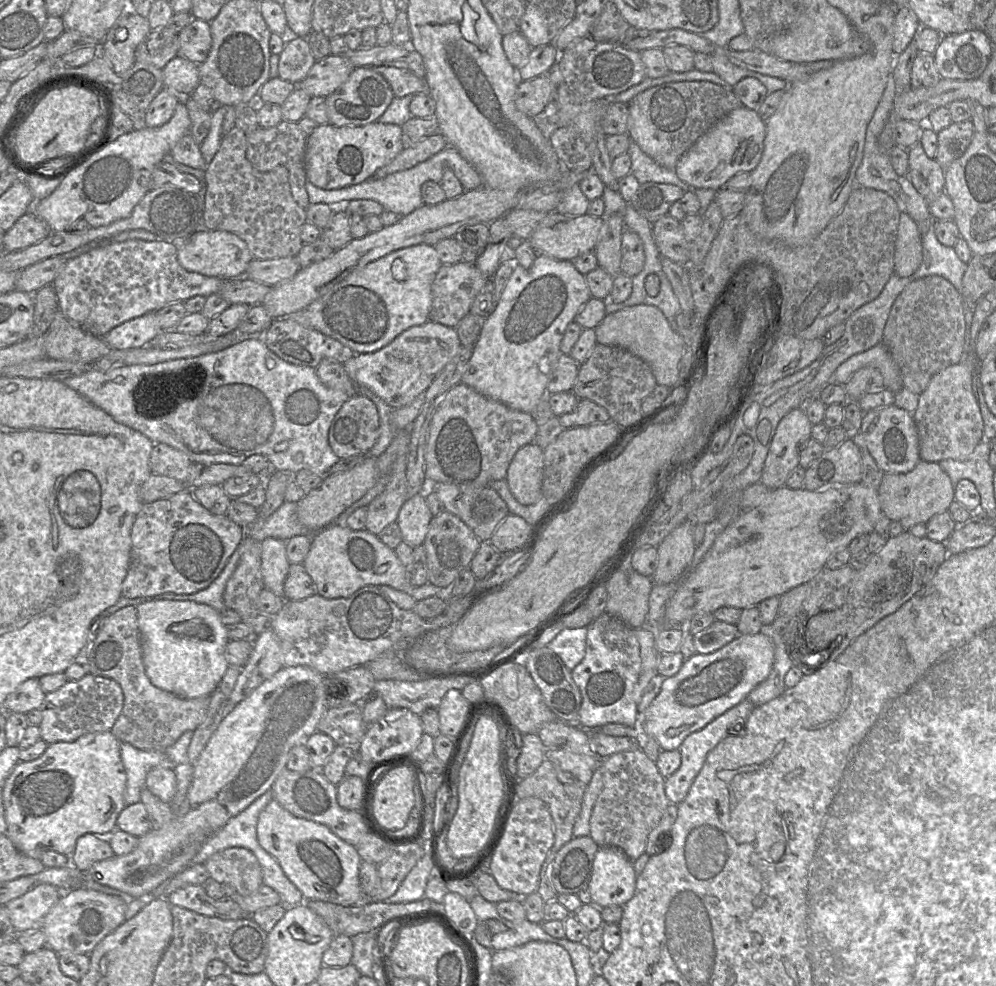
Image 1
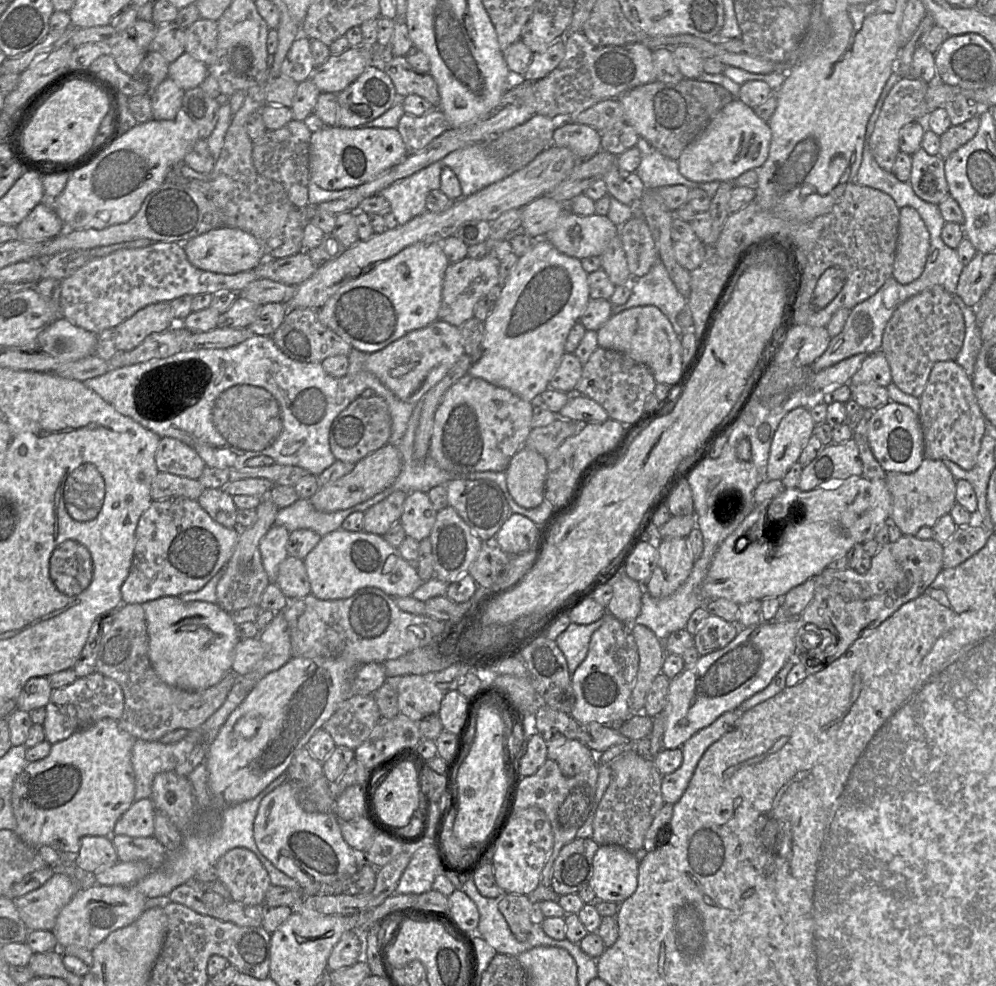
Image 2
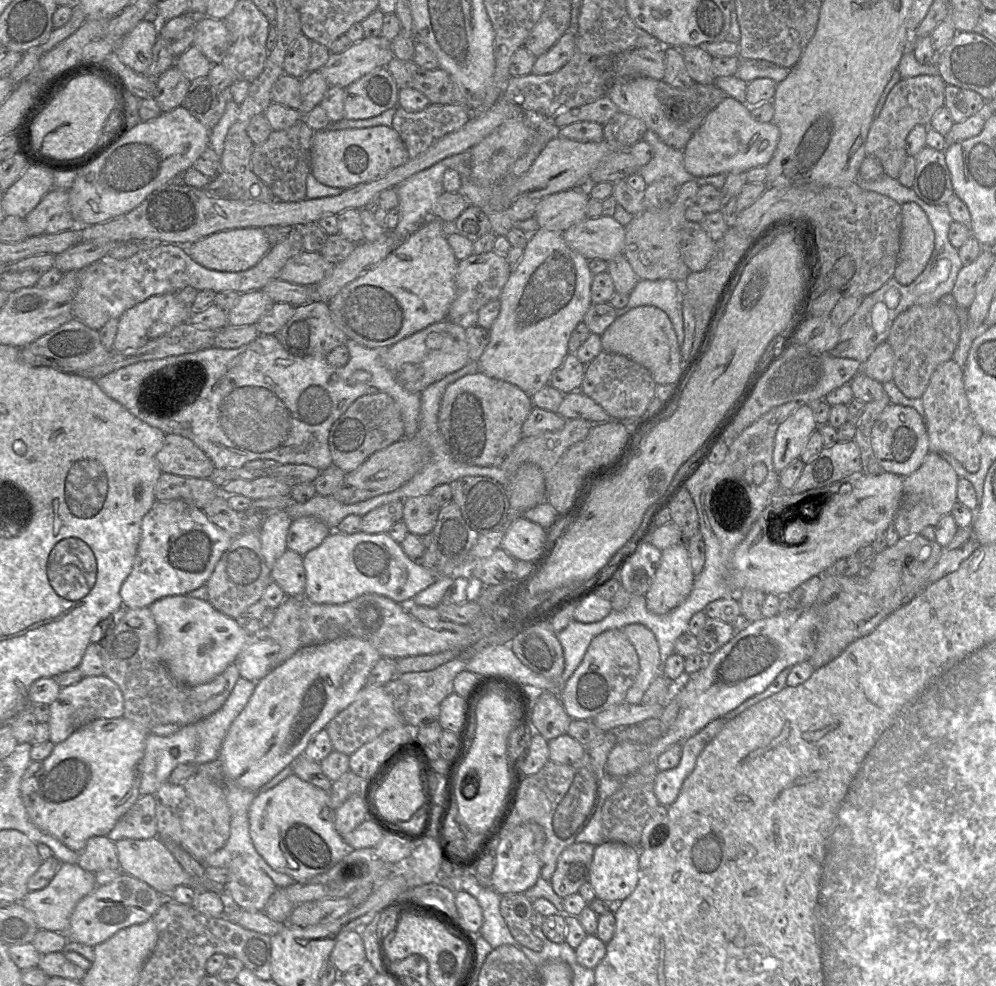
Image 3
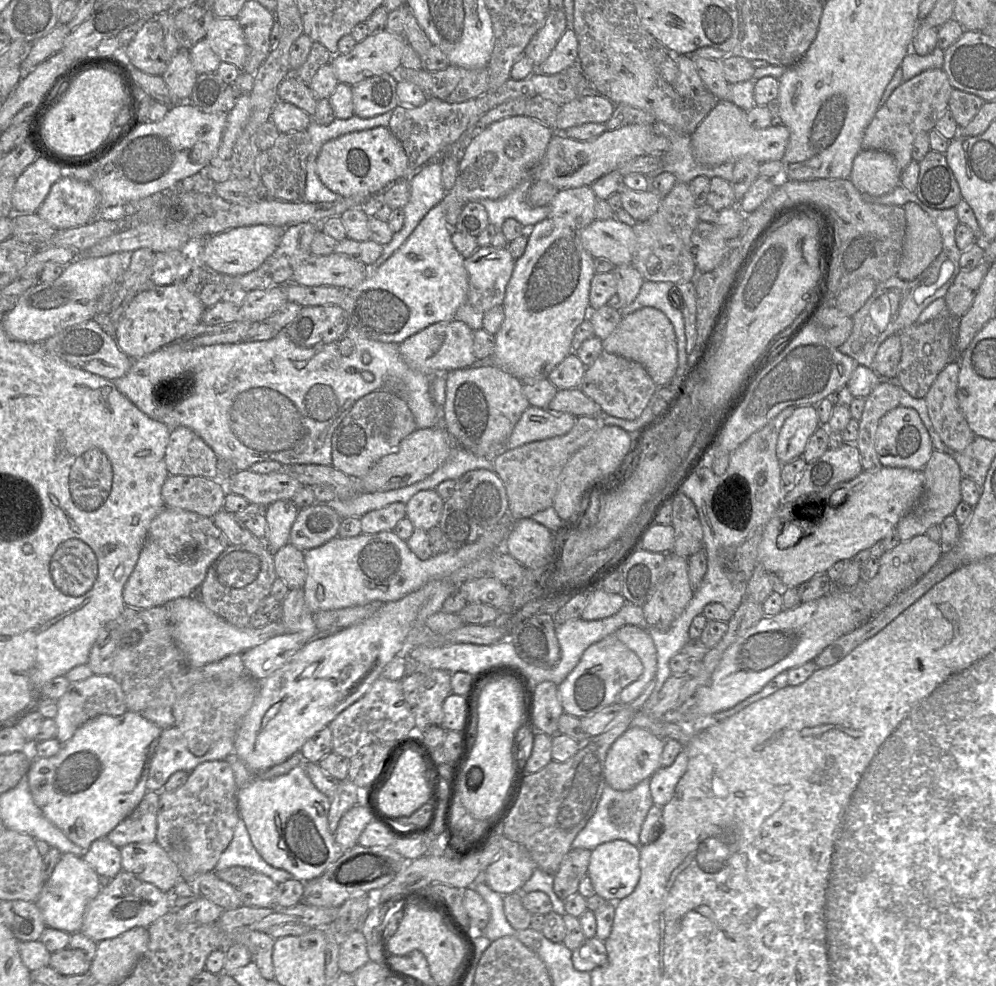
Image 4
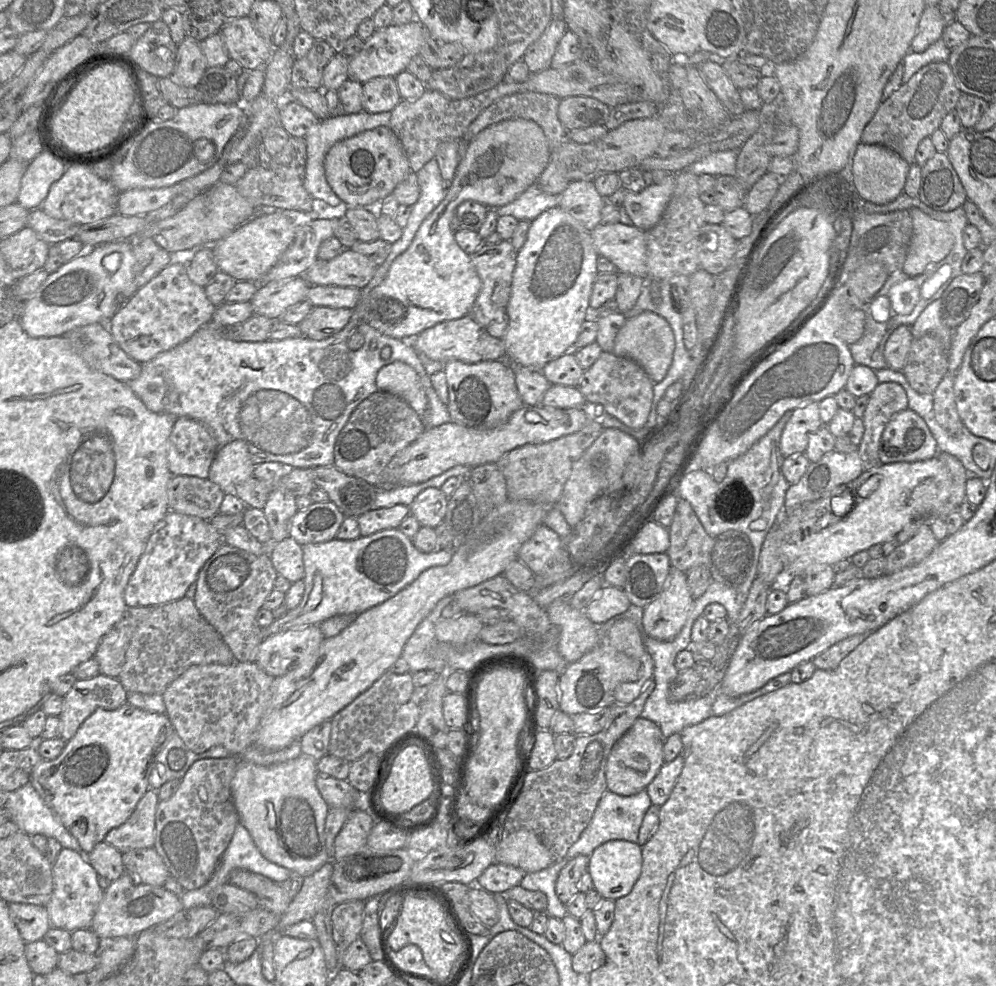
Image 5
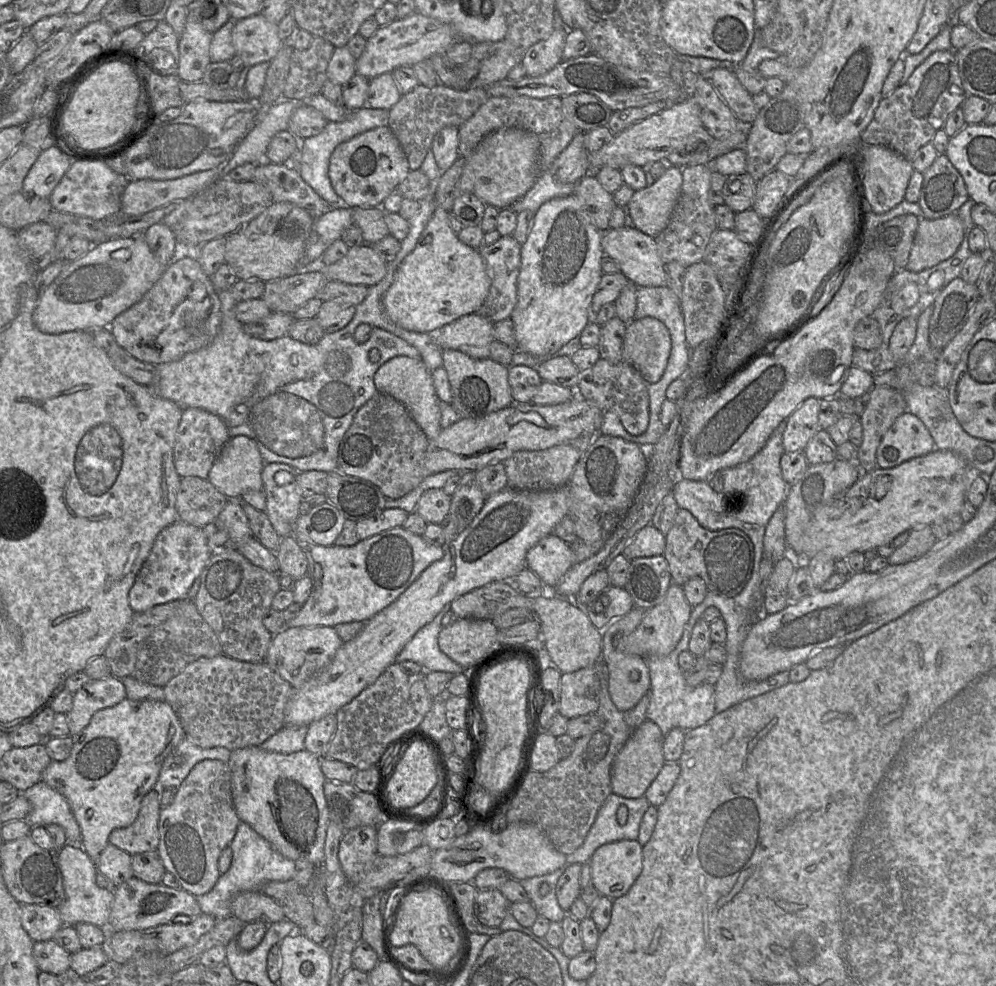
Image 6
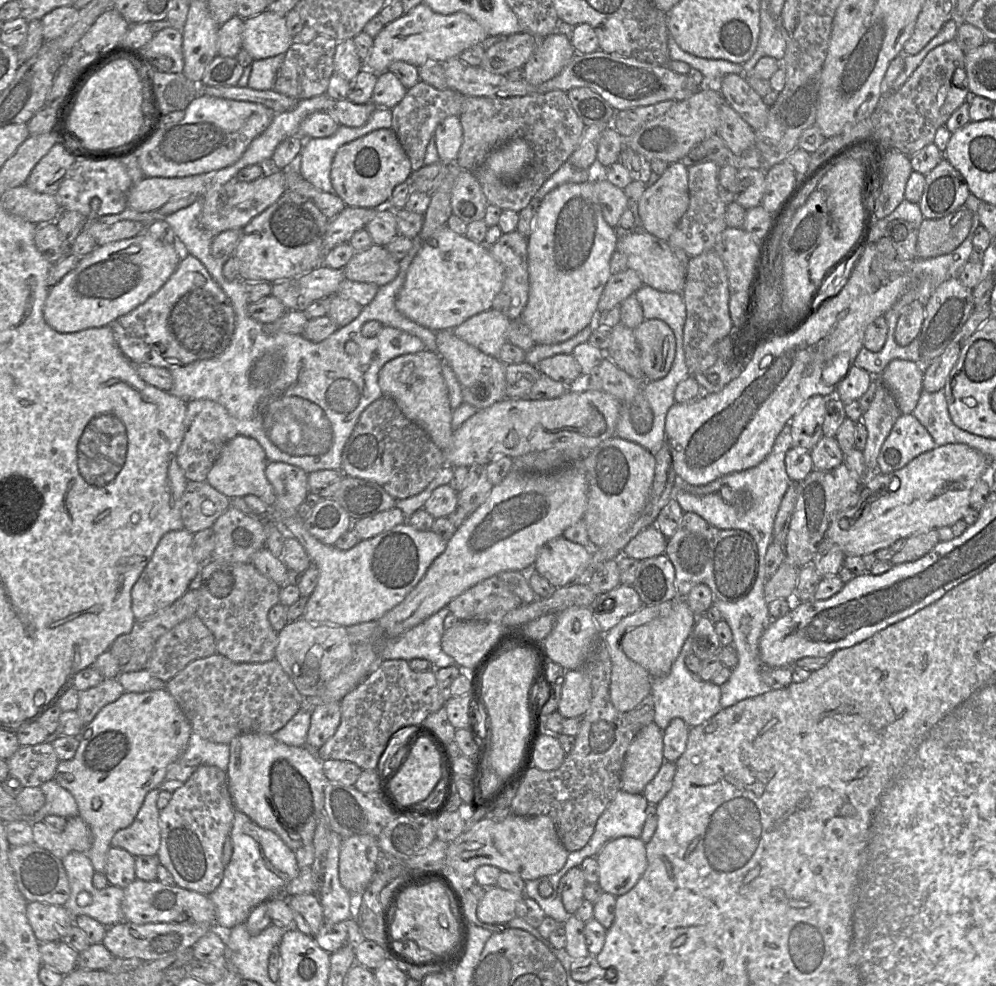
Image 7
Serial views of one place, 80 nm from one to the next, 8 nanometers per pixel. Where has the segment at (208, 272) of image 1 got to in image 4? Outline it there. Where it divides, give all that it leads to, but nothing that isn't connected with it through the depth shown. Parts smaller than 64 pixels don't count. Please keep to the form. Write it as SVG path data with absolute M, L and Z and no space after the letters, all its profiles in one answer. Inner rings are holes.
M257 224L231 228L204 239L200 262L210 271L237 276L257 269L277 248L285 228Z

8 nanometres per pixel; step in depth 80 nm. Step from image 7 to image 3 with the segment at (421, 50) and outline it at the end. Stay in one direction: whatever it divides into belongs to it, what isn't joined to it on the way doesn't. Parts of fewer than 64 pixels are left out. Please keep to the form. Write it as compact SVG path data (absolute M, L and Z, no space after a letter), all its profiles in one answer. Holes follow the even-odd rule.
M382 36L363 38L346 51L330 54L319 70L331 86L347 88L377 68L385 68L394 58L391 42Z

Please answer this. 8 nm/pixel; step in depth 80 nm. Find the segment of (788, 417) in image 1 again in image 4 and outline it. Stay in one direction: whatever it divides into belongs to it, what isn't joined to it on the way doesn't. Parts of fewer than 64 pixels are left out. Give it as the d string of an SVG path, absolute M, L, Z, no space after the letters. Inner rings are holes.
M798 406L785 420L778 436L776 454L784 464L802 457L811 435L820 426L815 406Z

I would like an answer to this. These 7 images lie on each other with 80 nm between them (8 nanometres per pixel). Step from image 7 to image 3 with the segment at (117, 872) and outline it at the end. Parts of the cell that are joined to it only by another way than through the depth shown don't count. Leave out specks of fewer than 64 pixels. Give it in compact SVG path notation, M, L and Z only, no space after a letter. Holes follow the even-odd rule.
M93 836L86 841L77 863L82 869L96 873L101 870L120 868L115 843L107 836Z

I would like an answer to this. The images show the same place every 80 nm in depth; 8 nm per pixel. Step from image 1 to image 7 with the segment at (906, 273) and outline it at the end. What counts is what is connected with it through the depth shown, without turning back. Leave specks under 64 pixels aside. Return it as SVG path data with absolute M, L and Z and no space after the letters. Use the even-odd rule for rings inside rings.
M966 206L940 219L924 219L918 229L917 258L949 254L968 237L974 215Z

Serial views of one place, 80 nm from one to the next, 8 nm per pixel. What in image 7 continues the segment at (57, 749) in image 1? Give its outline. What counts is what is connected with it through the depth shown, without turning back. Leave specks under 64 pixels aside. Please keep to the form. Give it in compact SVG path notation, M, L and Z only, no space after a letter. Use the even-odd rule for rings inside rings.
M166 688L142 693L125 691L117 700L101 708L88 725L84 725L74 757L59 762L54 780L72 794L79 816L91 830L92 845L86 854L95 872L104 874L114 834L134 821L146 794L159 787L165 780L168 766L185 751L191 733L190 722Z

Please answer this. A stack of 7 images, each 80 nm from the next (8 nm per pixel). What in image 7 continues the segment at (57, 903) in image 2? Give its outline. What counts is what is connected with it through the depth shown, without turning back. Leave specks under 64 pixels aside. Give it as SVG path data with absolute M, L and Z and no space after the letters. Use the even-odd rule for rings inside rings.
M72 851L61 860L70 886L70 897L63 907L73 918L80 915L87 915L105 925L107 928L124 921L121 908L124 890L110 884L104 889L95 888L93 886L93 876L95 870L86 853Z

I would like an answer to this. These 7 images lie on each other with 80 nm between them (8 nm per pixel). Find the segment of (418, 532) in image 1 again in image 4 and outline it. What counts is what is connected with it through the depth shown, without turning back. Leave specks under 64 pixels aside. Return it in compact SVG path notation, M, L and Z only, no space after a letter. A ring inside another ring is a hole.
M435 489L420 491L406 503L406 517L415 529L428 531L439 524L444 503Z

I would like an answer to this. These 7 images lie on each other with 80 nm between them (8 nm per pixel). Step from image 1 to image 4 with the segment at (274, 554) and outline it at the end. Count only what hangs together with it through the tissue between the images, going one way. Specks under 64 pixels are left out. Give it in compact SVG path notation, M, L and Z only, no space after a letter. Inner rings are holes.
M279 500L267 506L264 543L272 554L289 543L290 531L298 511L299 508L292 500Z

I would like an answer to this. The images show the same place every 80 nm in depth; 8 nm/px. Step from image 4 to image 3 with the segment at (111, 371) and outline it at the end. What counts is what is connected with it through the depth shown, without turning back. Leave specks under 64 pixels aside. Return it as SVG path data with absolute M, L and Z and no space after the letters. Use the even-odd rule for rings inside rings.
M73 318L20 349L20 358L33 367L46 366L60 371L80 374L103 363L111 355L102 344L99 331Z

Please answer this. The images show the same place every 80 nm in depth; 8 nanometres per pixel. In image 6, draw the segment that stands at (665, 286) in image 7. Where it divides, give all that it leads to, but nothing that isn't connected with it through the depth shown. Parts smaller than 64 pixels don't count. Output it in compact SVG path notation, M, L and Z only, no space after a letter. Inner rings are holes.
M622 227L617 229L609 228L602 232L601 245L604 255L613 258L630 283L643 287L667 286L668 275L665 270L665 263L659 256L657 245L653 237L641 232L637 228Z

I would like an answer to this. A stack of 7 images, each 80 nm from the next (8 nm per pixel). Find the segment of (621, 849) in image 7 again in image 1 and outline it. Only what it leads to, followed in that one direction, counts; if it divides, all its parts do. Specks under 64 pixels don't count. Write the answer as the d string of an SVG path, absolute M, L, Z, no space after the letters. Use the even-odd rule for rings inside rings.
M599 847L588 884L593 902L589 904L623 906L632 898L635 888L633 861L618 848Z

